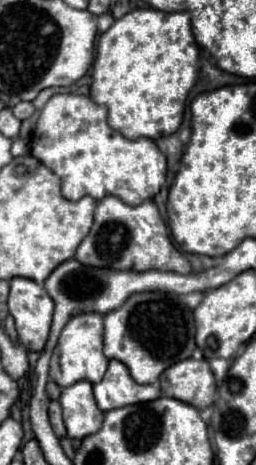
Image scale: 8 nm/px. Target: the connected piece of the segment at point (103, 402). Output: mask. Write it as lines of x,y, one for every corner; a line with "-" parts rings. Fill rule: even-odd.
109,361
109,369
103,381
93,385
95,401
101,411
119,409
125,405
147,403
161,397
159,385
141,385
133,381
129,369
121,361

